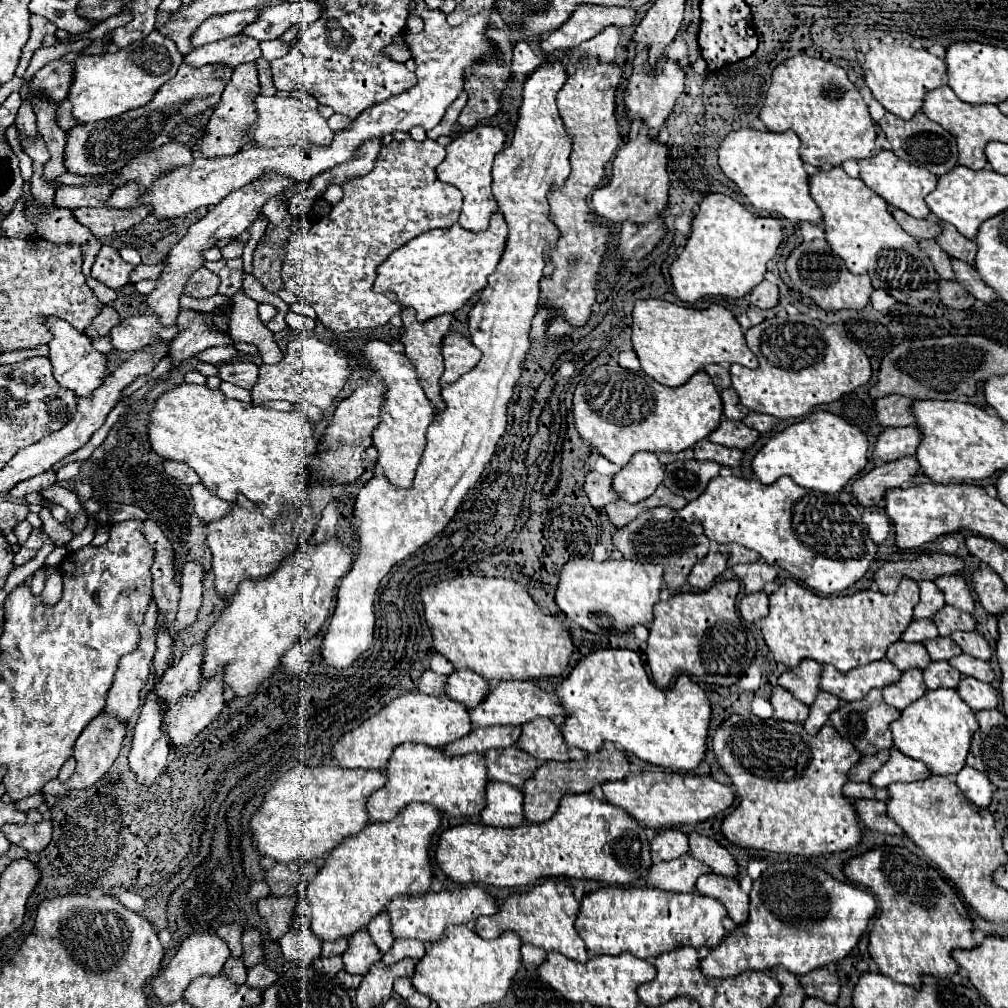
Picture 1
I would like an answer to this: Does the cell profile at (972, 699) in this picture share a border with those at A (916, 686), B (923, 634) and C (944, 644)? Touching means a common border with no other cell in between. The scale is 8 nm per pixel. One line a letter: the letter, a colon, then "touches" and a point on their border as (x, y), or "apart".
A: apart
B: apart
C: apart

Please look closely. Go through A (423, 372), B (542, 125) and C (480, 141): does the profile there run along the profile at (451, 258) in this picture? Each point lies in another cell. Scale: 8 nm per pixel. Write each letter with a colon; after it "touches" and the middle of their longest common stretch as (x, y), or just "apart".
A: touches (429, 318)
B: touches (502, 249)
C: touches (475, 230)

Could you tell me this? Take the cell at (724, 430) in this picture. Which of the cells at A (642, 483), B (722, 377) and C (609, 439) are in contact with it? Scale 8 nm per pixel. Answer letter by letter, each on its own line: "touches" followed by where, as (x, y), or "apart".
A: apart
B: apart
C: touches (716, 427)

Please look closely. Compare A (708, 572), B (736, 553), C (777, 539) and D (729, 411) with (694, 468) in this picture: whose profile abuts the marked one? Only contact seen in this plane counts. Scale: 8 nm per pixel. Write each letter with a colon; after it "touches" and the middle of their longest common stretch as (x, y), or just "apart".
A: apart
B: apart
C: touches (703, 490)
D: apart

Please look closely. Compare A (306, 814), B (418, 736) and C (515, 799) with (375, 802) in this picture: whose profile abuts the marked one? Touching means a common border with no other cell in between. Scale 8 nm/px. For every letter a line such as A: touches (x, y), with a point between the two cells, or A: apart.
A: touches (373, 793)
B: touches (408, 742)
C: touches (484, 796)

